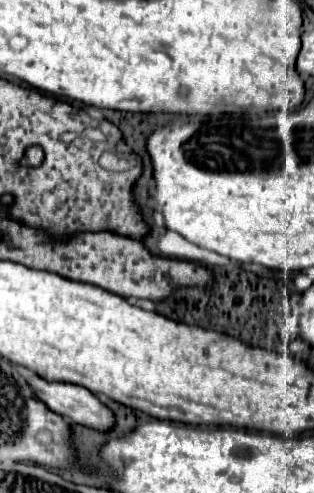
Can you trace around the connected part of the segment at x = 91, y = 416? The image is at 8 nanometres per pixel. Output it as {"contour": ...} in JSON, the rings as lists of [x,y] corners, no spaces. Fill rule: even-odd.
{"contour":[[[30,376],[28,384],[52,412],[70,418],[74,424],[108,432],[116,422],[114,412],[82,386],[64,382],[46,382],[38,376]]]}

